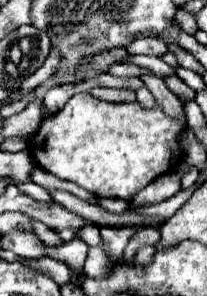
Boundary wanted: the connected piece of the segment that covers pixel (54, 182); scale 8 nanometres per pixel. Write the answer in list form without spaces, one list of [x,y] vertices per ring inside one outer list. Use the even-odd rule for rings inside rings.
[[[36,167],[32,171],[32,181],[39,186],[46,186],[46,188],[60,188],[60,190],[68,190],[68,192],[72,192],[72,194],[76,194],[78,198],[82,198],[82,200],[88,200],[88,202],[92,202],[92,204],[98,204],[98,196],[94,196],[94,194],[90,194],[88,190],[84,190],[84,188],[80,188],[78,184],[74,184],[74,182],[68,182],[68,180],[60,180],[58,176],[52,176],[50,172],[45,171],[41,167]]]

